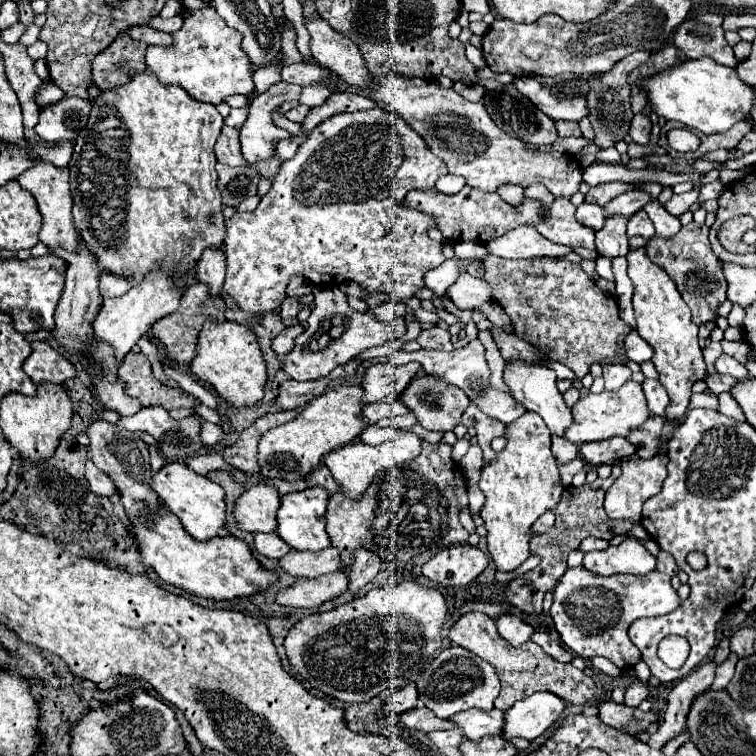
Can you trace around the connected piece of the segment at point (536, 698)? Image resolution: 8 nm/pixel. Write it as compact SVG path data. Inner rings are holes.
M548 691L520 699L504 713L502 737L522 737L532 741L552 727L552 723L560 717L564 707L566 703L562 699L556 699L554 695L548 695Z

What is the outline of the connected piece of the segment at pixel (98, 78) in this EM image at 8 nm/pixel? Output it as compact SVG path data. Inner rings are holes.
M126 33L108 47L108 51L100 53L94 63L94 85L100 91L112 91L120 85L126 85L132 75L146 71L144 63L146 45L140 41L134 41Z

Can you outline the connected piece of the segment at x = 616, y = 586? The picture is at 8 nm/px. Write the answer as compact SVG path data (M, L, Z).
M572 567L560 577L552 591L554 601L550 615L562 641L582 659L596 655L610 659L618 669L632 669L640 661L640 651L628 639L628 627L640 617L666 615L680 605L670 577L658 571L646 575L612 575L600 577L588 569Z

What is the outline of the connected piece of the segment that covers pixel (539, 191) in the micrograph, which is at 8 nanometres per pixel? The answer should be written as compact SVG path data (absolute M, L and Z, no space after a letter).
M530 185L530 187L524 189L524 193L526 193L526 197L544 203L542 207L550 207L552 201L554 201L554 195L552 195L544 185Z

